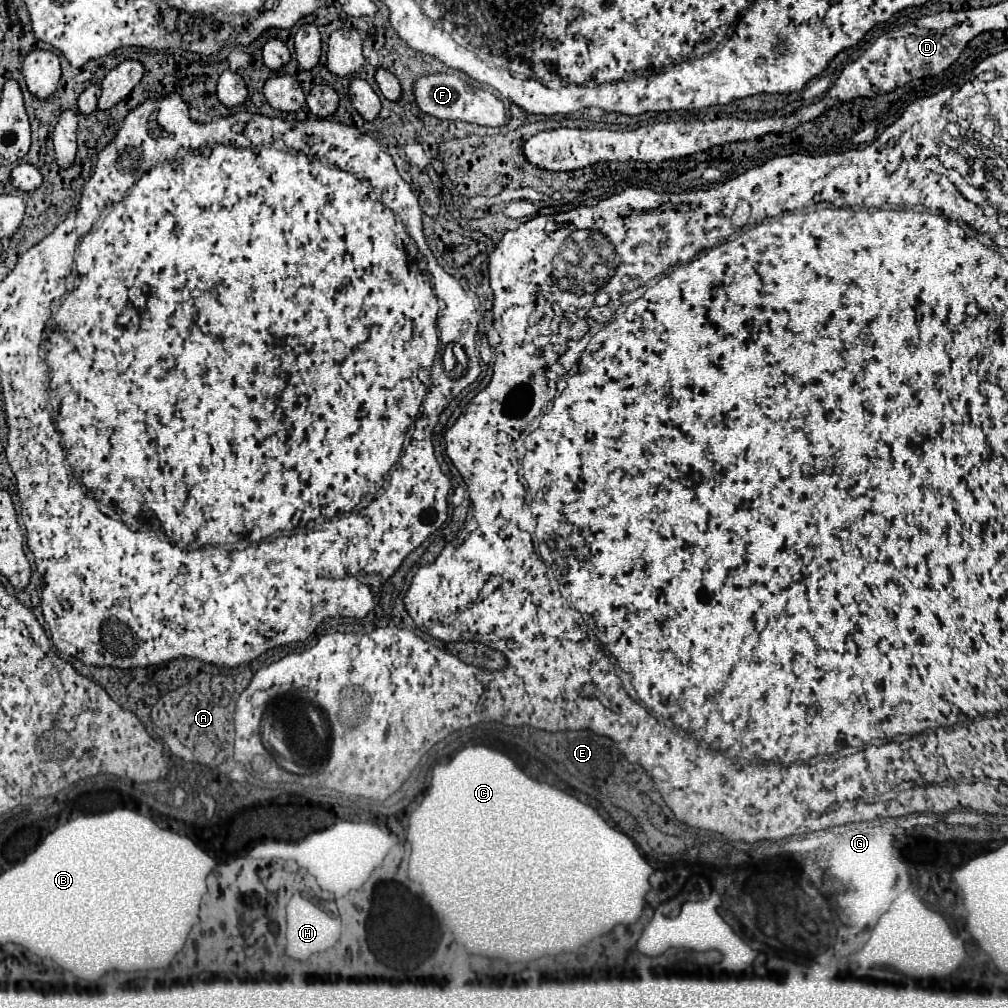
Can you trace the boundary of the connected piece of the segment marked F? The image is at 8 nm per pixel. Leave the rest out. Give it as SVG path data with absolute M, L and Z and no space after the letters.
M441 72L441 74L419 76L413 84L413 96L415 96L415 104L423 114L429 114L439 120L461 120L461 122L493 126L493 128L509 122L509 114L505 112L503 102L495 94L491 94L485 88L475 88L455 74Z

